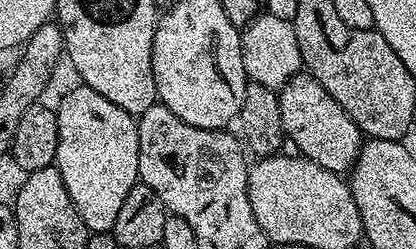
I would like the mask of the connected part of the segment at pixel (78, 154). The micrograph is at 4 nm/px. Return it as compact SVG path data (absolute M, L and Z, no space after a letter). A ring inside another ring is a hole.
M82 84L76 88L56 106L59 143L55 164L86 229L90 233L107 233L115 227L127 191L139 181L137 123L134 114L123 111L123 107L115 107L115 103L103 99L99 91Z

